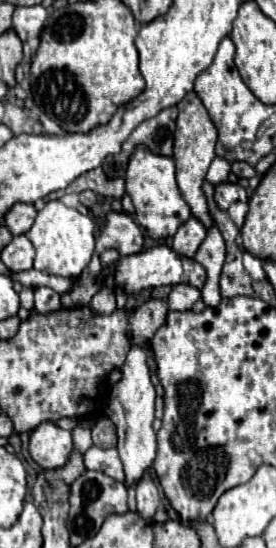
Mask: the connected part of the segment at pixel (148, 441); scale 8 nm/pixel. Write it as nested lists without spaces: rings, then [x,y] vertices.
[[[137,345],[131,347],[127,361],[121,367],[121,373],[123,373],[123,379],[109,389],[105,415],[117,427],[117,437],[119,437],[117,449],[119,449],[119,457],[121,457],[121,463],[125,469],[125,487],[131,487],[131,485],[139,483],[141,477],[151,469],[151,463],[153,463],[155,451],[157,451],[157,439],[155,439],[155,431],[153,431],[155,387],[151,383],[151,375],[149,375],[149,367],[147,367],[147,355],[143,353],[141,347],[137,347]]]

